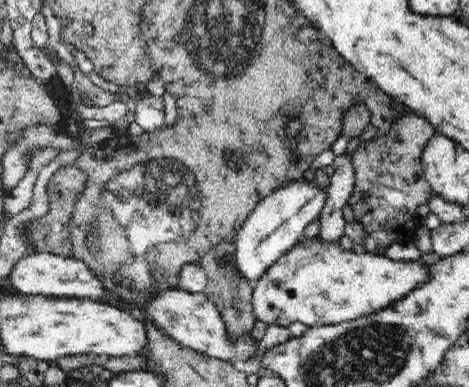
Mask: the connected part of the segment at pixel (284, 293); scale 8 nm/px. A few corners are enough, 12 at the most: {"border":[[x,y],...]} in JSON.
{"border":[[305,237],[254,283],[256,320],[380,312],[432,278],[417,260]]}

